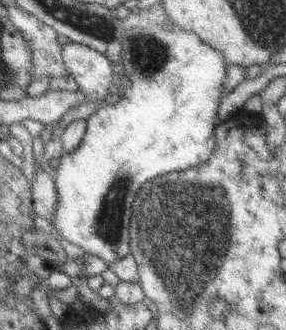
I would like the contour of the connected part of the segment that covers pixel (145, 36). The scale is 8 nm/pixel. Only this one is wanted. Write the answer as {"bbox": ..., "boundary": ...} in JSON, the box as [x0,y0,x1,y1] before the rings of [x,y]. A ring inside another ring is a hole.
{"bbox":[48,25,227,265],"boundary":[[[148,25],[145,28],[126,28],[126,34],[120,39],[119,62],[122,65],[122,71],[125,78],[129,81],[129,86],[123,89],[122,97],[118,98],[114,104],[104,104],[88,116],[85,123],[85,132],[83,133],[80,144],[68,152],[68,154],[61,154],[59,157],[59,164],[56,167],[53,181],[57,195],[57,204],[52,215],[52,220],[48,220],[54,227],[55,238],[67,240],[70,244],[78,246],[83,254],[96,256],[105,262],[107,265],[112,264],[114,260],[120,260],[120,257],[126,256],[130,252],[128,225],[131,215],[131,205],[133,198],[137,191],[143,186],[145,182],[156,178],[157,176],[167,173],[174,173],[192,168],[201,162],[204,162],[210,156],[212,150],[215,148],[215,127],[214,120],[217,114],[218,104],[221,100],[222,82],[226,78],[227,66],[224,65],[224,60],[221,54],[214,48],[200,41],[200,37],[193,35],[184,29],[176,29],[173,25],[166,27],[166,25]]]}

